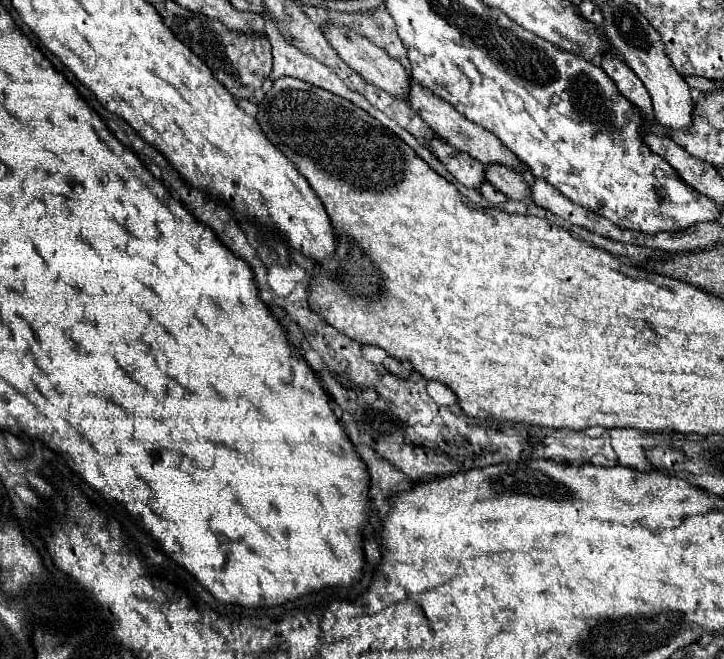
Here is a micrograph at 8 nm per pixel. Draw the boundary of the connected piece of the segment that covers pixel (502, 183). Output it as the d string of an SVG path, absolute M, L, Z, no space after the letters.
M489 163L485 167L487 167L487 181L493 187L497 187L509 199L515 199L521 203L531 203L527 179L519 171L509 169L505 165L499 165L499 163Z

